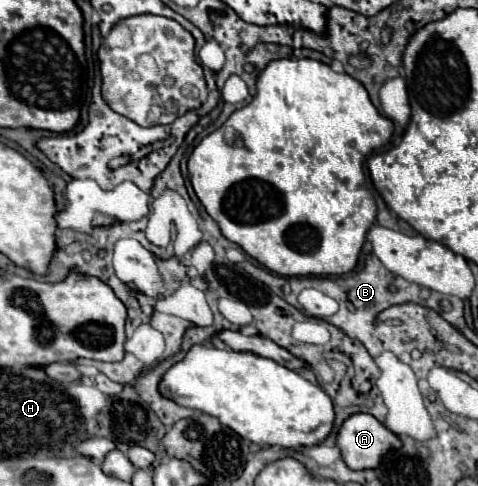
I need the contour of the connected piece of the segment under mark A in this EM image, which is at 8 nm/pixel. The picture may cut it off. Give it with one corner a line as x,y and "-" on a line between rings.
372,414
350,416
336,440
344,462
352,470
374,470
390,450
400,450
402,442

